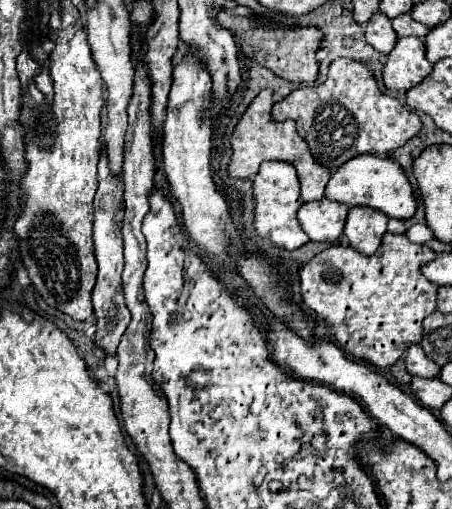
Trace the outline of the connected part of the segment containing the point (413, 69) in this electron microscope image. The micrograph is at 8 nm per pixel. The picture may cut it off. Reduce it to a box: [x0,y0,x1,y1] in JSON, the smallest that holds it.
[382,37,432,91]

